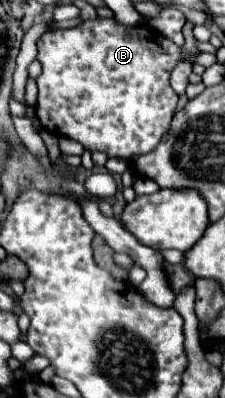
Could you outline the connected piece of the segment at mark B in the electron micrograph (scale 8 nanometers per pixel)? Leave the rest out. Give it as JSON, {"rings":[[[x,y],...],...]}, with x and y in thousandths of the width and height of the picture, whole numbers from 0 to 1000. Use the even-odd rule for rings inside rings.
{"rings":[[[427,43],[373,53],[320,73],[240,73],[169,98],[160,148],[187,163],[187,188],[160,198],[169,214],[169,264],[160,294],[187,319],[240,339],[320,344],[373,364],[391,379],[453,379],[480,394],[569,399],[587,389],[658,384],[702,364],[711,344],[756,319],[764,289],[782,279],[791,239],[764,229],[747,193],[782,158],[844,153],[889,133],[880,98],[853,83],[862,58],[818,63],[818,113],[782,113],[747,93],[693,83],[667,63],[551,63],[507,43]]]}

